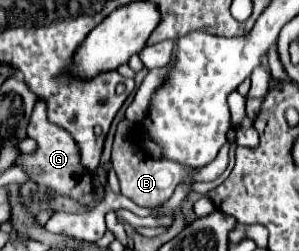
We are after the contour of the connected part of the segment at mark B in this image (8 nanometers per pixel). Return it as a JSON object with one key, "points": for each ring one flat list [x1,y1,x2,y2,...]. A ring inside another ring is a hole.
{"points":[[122,119,118,123,118,129,116,129,116,137,114,137,114,147,112,147,112,169,116,171,116,177,120,181,120,193,128,199,132,199,136,205,142,205,142,207,158,207,162,205,164,201,168,201,176,189,178,183,186,181,186,179,196,179,196,181,214,181,218,175,222,175,222,171,226,169,228,165,228,145,226,143,216,159,204,167,198,167,198,169,188,169,186,165,180,165,178,161,152,161,150,157,146,157,138,145,134,143,134,135,132,135,132,123,128,119]]}

